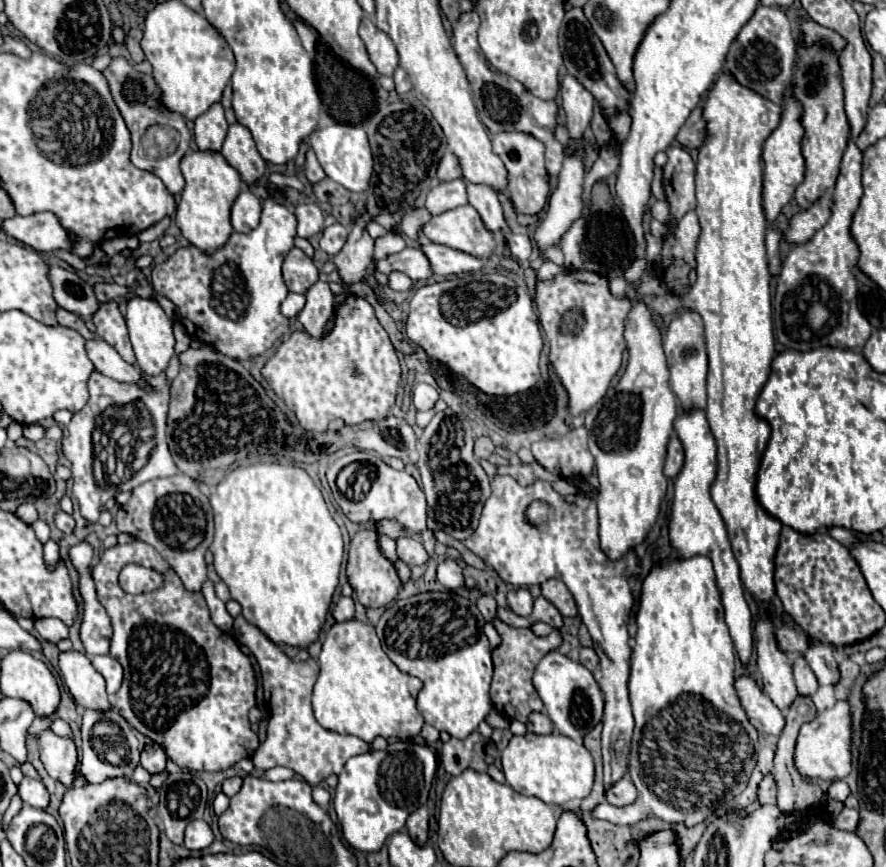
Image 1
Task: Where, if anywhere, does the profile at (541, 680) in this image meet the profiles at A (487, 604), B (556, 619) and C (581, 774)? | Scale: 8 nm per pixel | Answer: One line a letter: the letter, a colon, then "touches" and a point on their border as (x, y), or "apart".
A: apart
B: apart
C: touches (568, 736)

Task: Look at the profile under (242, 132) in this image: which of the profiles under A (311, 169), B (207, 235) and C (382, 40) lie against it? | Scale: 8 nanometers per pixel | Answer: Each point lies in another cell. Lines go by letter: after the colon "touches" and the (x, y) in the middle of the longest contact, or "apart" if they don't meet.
A: apart
B: touches (233, 168)
C: apart

